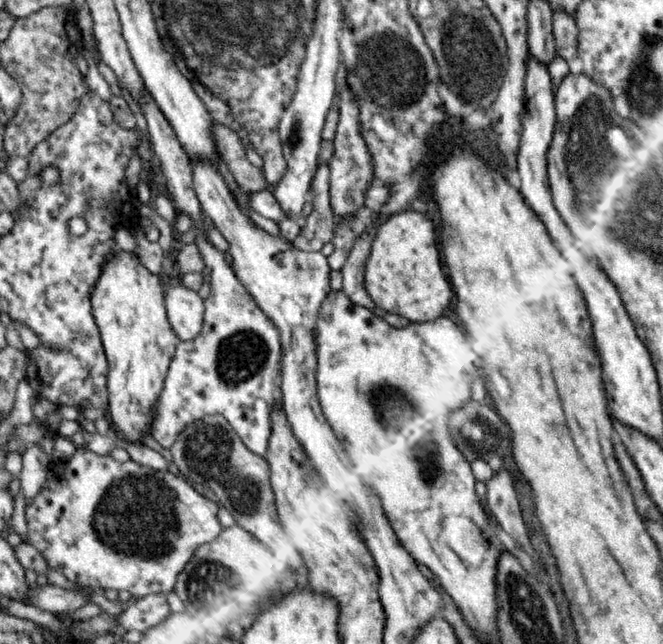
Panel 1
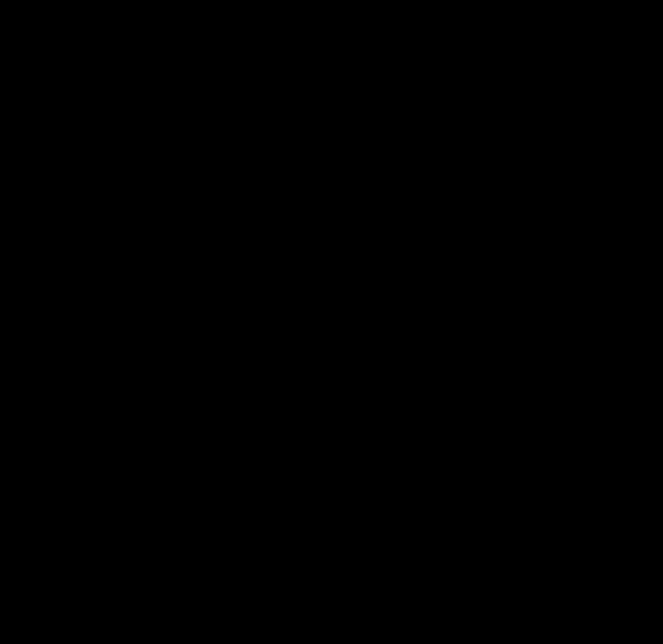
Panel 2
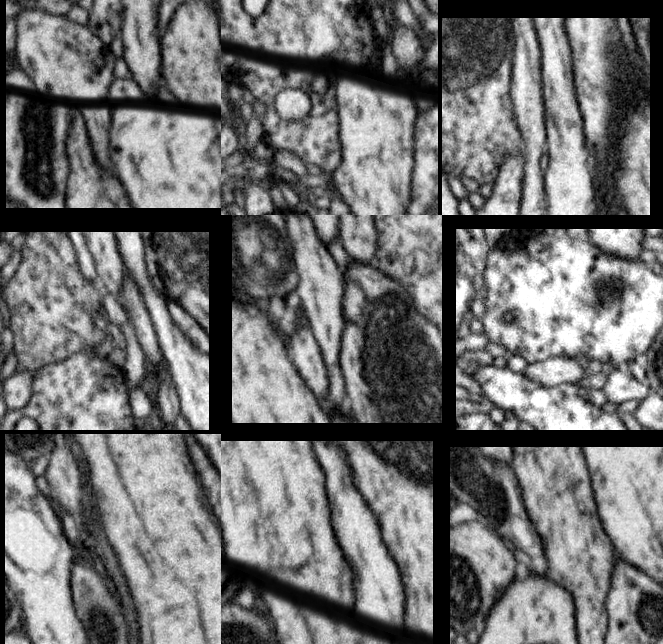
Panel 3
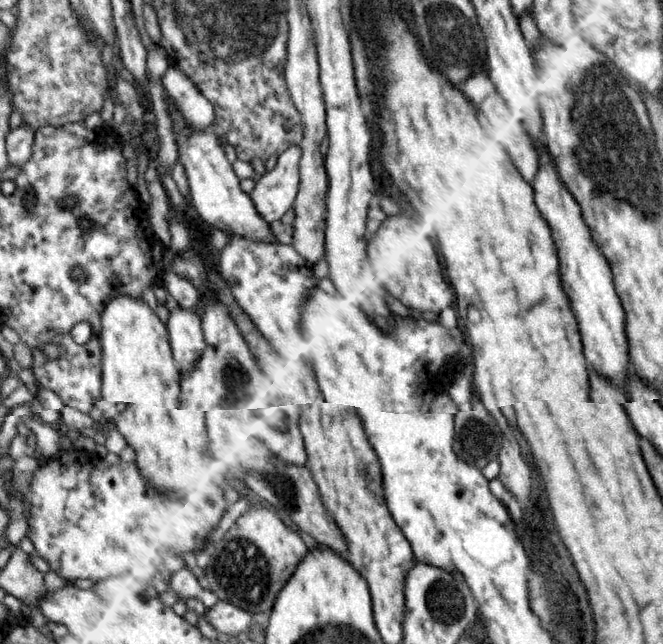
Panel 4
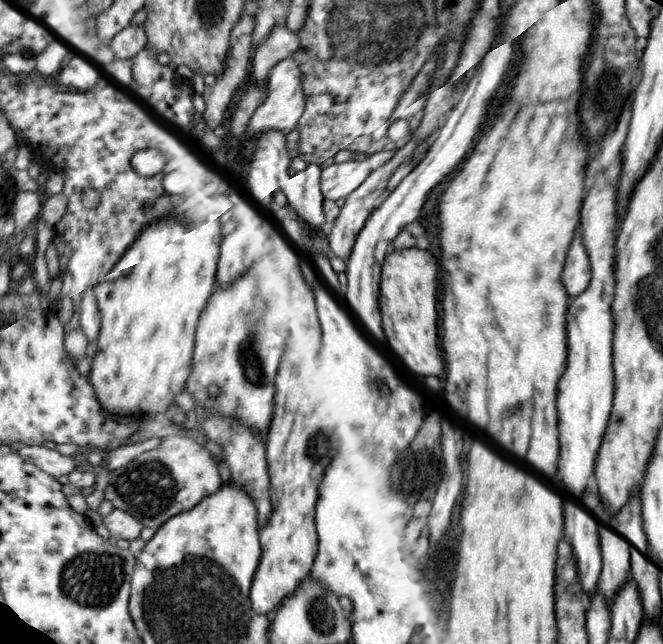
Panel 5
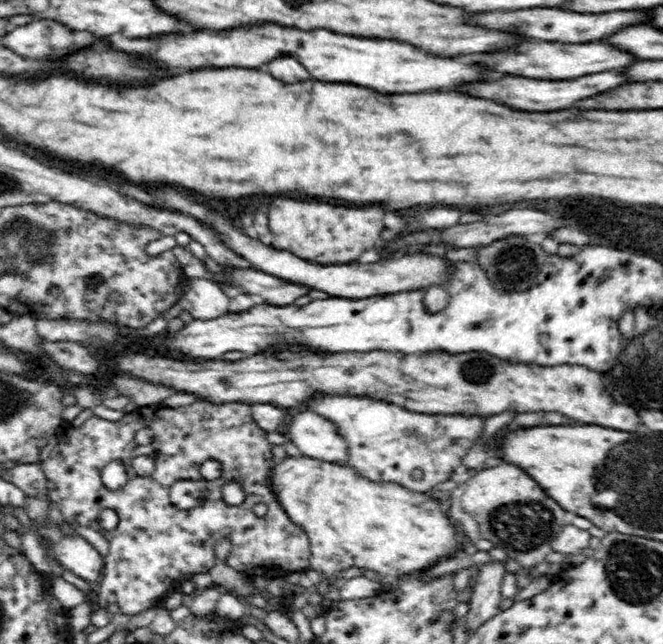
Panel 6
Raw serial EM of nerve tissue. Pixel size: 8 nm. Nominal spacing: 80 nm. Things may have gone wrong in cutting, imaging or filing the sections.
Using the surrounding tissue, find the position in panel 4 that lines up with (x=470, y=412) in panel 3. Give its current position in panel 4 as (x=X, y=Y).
(x=21, y=626)

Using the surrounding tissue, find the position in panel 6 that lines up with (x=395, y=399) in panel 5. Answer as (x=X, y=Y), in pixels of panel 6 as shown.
(x=446, y=290)

